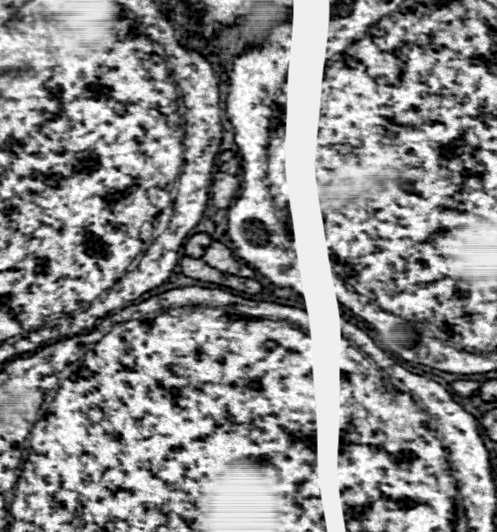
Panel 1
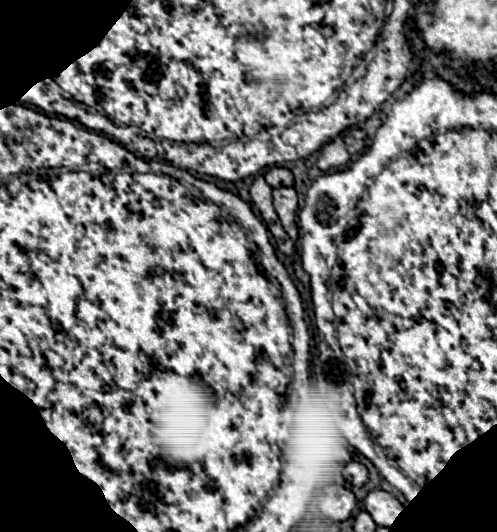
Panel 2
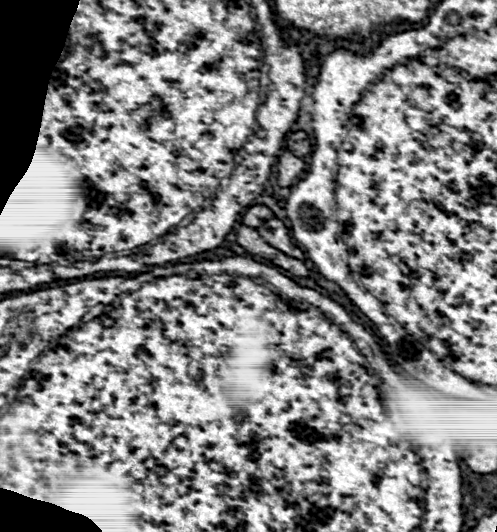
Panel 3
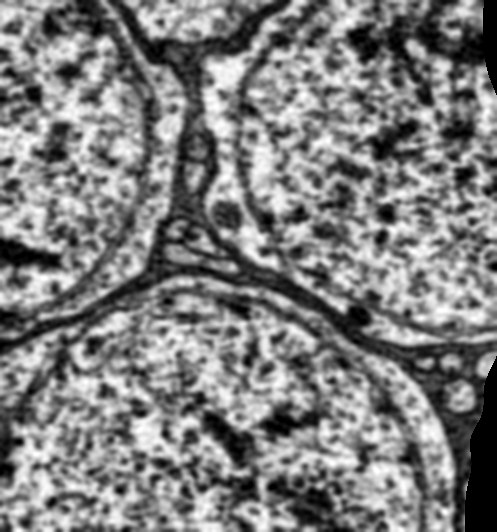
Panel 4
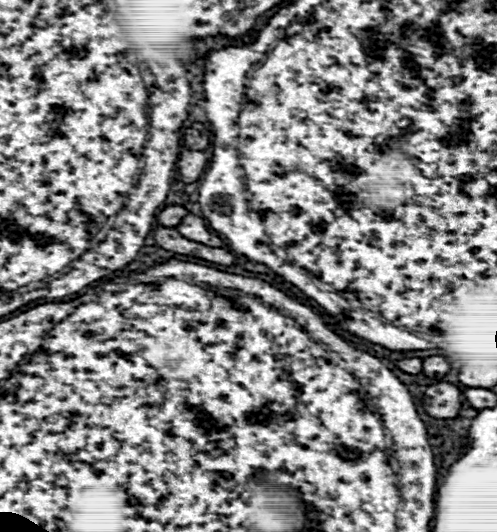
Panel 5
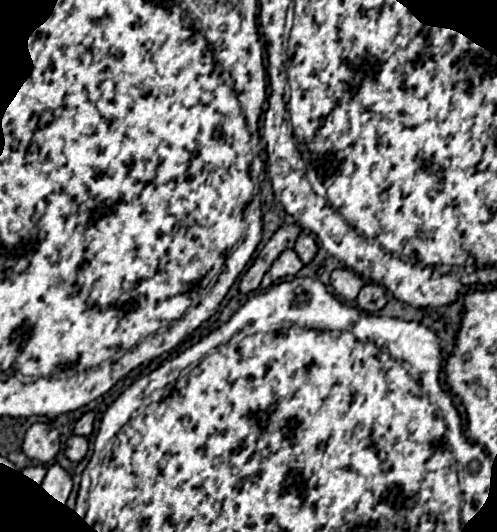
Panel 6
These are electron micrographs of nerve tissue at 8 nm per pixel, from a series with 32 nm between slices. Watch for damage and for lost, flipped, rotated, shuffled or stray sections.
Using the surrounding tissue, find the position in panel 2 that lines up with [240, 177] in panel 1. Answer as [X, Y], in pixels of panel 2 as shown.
[353, 160]

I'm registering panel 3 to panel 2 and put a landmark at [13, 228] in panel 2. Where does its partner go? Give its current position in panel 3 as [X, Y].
[61, 405]

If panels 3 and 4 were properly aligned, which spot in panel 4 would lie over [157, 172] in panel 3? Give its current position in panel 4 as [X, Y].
[69, 215]

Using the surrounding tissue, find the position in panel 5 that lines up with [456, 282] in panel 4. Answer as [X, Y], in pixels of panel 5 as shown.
[446, 288]

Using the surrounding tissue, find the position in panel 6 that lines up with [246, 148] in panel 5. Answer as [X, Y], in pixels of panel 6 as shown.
[343, 340]

